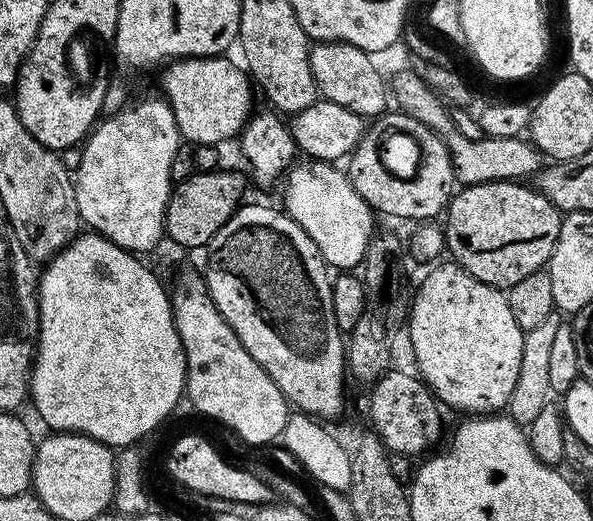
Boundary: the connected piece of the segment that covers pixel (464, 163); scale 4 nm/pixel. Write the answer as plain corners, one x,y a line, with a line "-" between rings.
410,68
403,70
402,74
391,78
391,94
395,102
401,105
398,106
400,113
419,120
419,124
427,124
427,128
431,128
445,141
445,146
453,161
454,179
462,187
483,184
484,182
527,180
542,169
543,155
541,151
533,145
532,141
526,140
524,137
491,138
485,136
478,142
472,142
461,136
452,122
450,107
442,101
438,93

